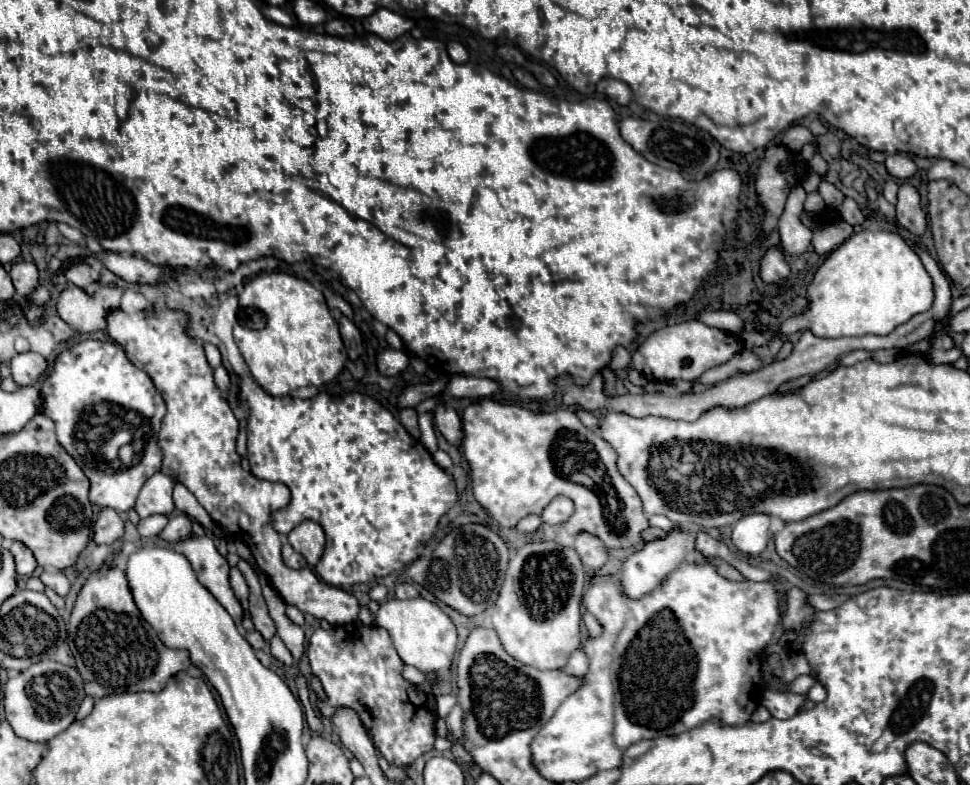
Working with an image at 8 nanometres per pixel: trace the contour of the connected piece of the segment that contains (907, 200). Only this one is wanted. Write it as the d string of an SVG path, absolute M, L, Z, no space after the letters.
M901 183L897 193L897 223L909 229L913 235L923 235L927 229L925 213L919 205L919 193L911 183Z

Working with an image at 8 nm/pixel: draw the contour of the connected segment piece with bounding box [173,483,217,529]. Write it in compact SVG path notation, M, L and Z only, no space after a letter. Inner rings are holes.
M181 483L175 485L175 491L173 491L173 499L175 499L175 507L179 511L185 511L191 519L197 519L203 527L217 527L213 523L213 519L209 519L209 513L199 505L199 501L195 499L195 495Z

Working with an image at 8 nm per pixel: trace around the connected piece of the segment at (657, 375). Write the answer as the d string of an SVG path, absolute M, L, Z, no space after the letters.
M685 321L671 327L663 327L649 335L645 343L633 353L633 369L641 371L649 379L655 381L695 381L699 379L707 369L717 367L725 361L729 361L735 353L739 353L741 343L737 337L727 335L719 329L713 329L701 321Z

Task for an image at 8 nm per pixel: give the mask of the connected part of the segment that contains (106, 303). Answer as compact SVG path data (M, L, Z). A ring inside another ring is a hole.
M117 285L101 287L95 297L79 287L67 287L57 299L57 315L79 333L103 331L107 327L107 311L117 309L123 289Z

